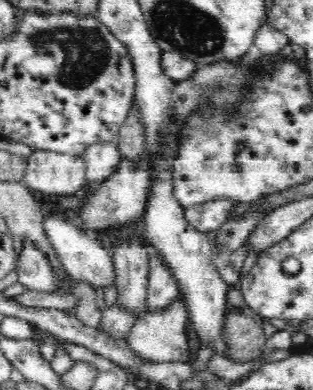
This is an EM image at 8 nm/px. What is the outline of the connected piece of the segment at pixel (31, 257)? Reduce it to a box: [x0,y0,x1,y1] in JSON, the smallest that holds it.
[16,239,63,293]

